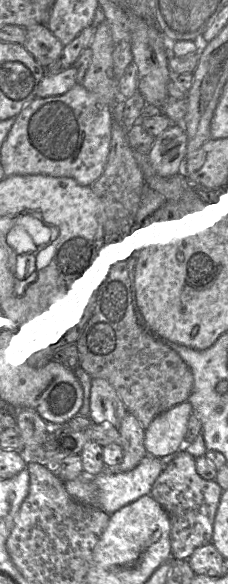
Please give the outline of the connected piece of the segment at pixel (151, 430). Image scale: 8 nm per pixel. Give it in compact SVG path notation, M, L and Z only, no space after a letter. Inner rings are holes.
M181 402L159 413L144 429L144 446L148 455L173 456L184 446L184 436L192 405Z

